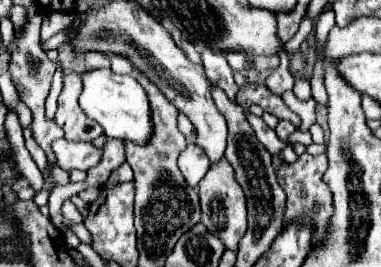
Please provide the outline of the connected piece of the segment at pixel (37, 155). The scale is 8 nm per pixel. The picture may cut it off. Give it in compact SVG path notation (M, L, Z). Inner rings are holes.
M23 129L23 135L25 135L25 145L27 145L27 151L31 153L33 161L37 163L37 167L45 173L45 167L47 167L47 157L45 157L45 151L37 145L37 141L33 139L33 133L31 129Z

